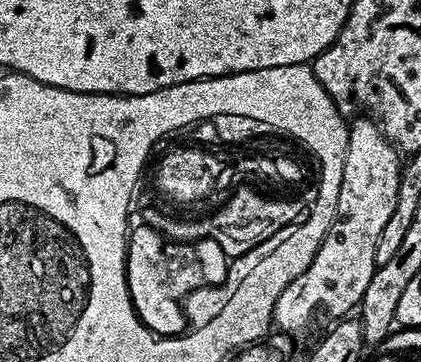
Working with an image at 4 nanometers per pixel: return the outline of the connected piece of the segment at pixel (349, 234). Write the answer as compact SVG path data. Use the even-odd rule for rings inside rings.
M357 116L348 126L342 191L338 191L338 207L330 231L326 231L318 255L310 259L310 267L287 285L274 303L272 320L281 334L297 335L310 328L319 309L325 309L332 319L340 319L359 306L370 279L374 279L378 235L382 235L390 215L394 215L401 168L402 157L392 140L371 117Z

